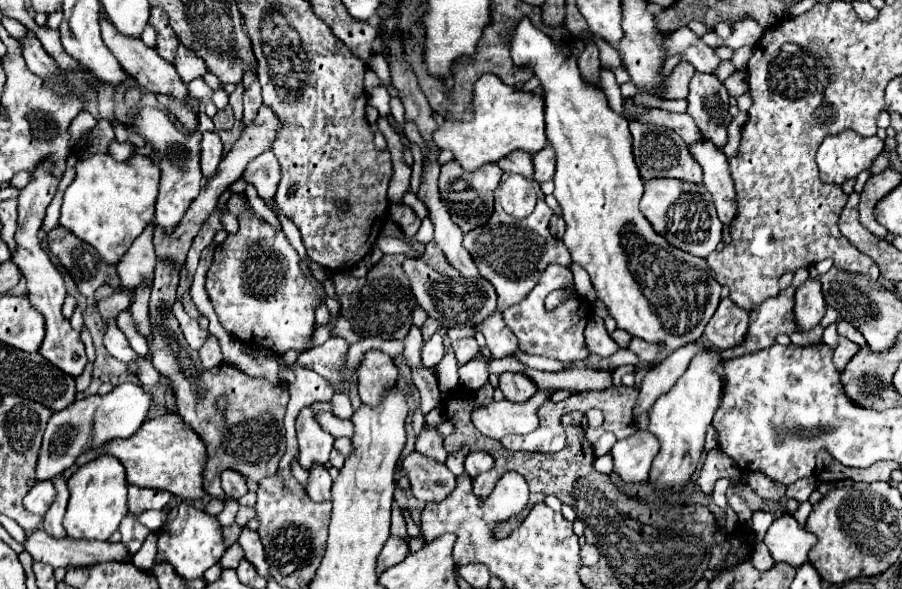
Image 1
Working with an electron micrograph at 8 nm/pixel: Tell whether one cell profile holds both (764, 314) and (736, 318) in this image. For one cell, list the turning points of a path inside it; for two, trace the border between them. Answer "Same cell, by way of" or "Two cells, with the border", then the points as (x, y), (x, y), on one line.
Two cells, with the border (717, 349), (733, 348), (734, 346), (741, 344), (741, 341), (744, 341), (749, 326), (749, 313)

